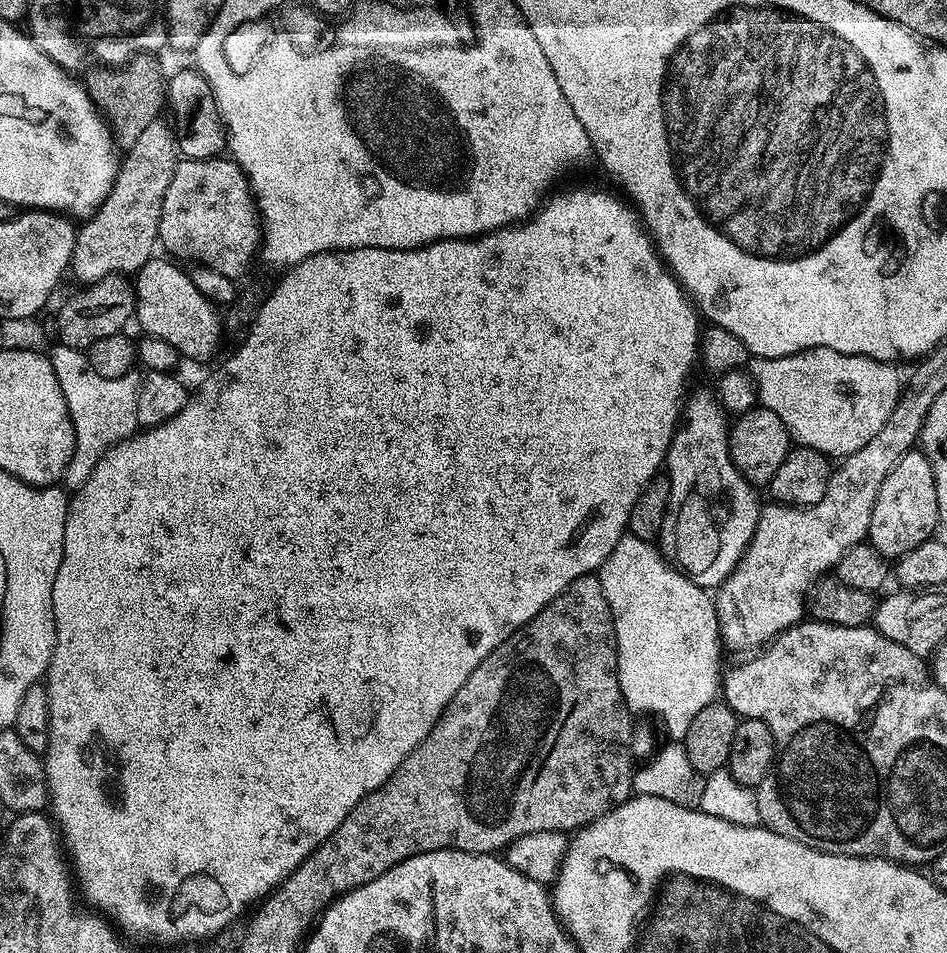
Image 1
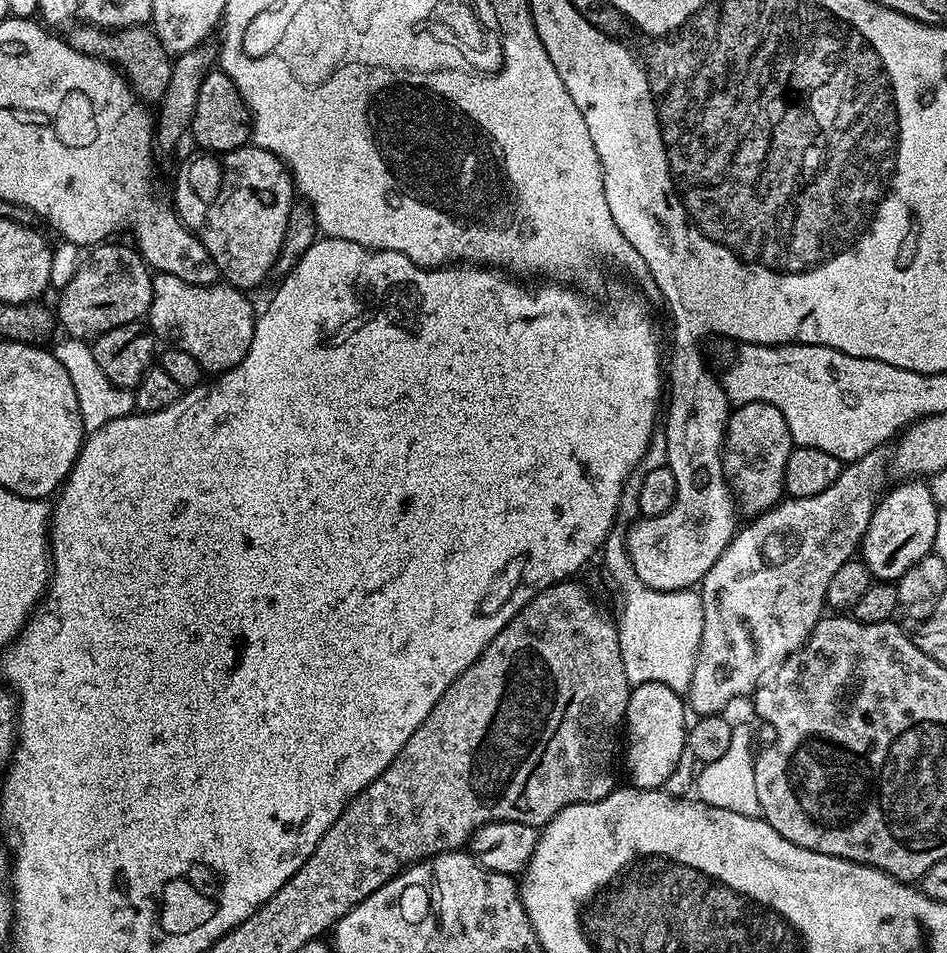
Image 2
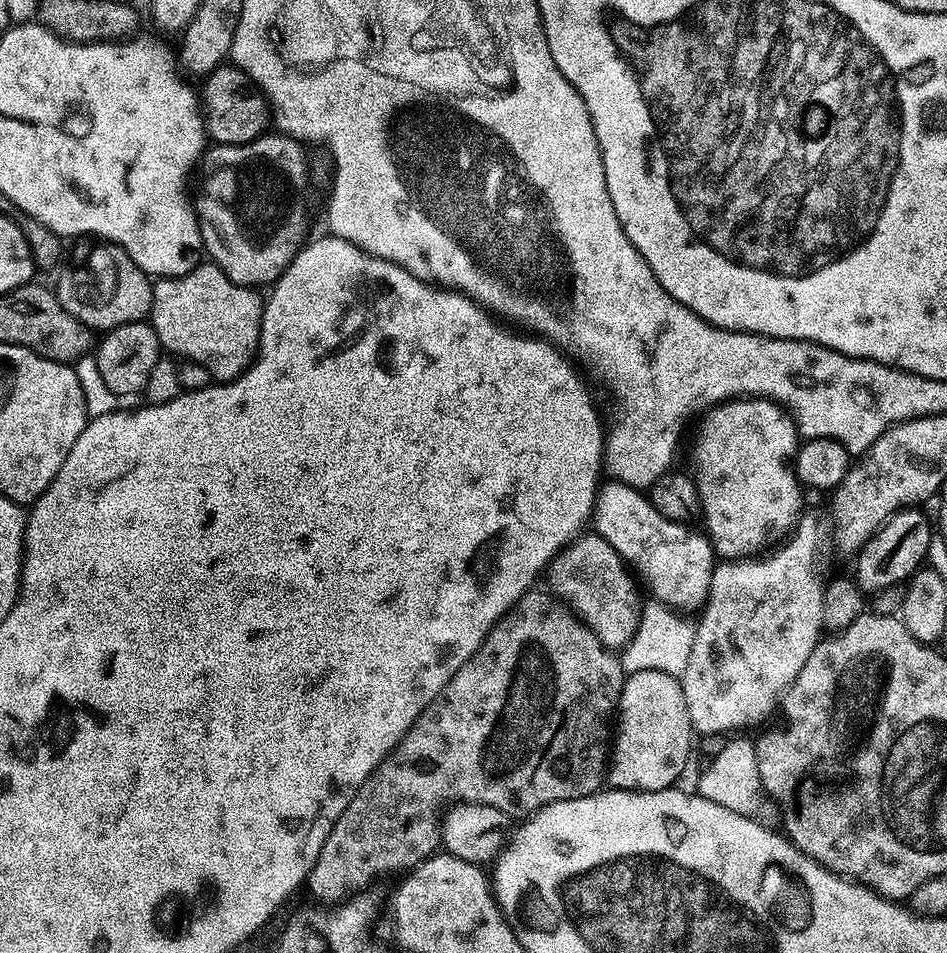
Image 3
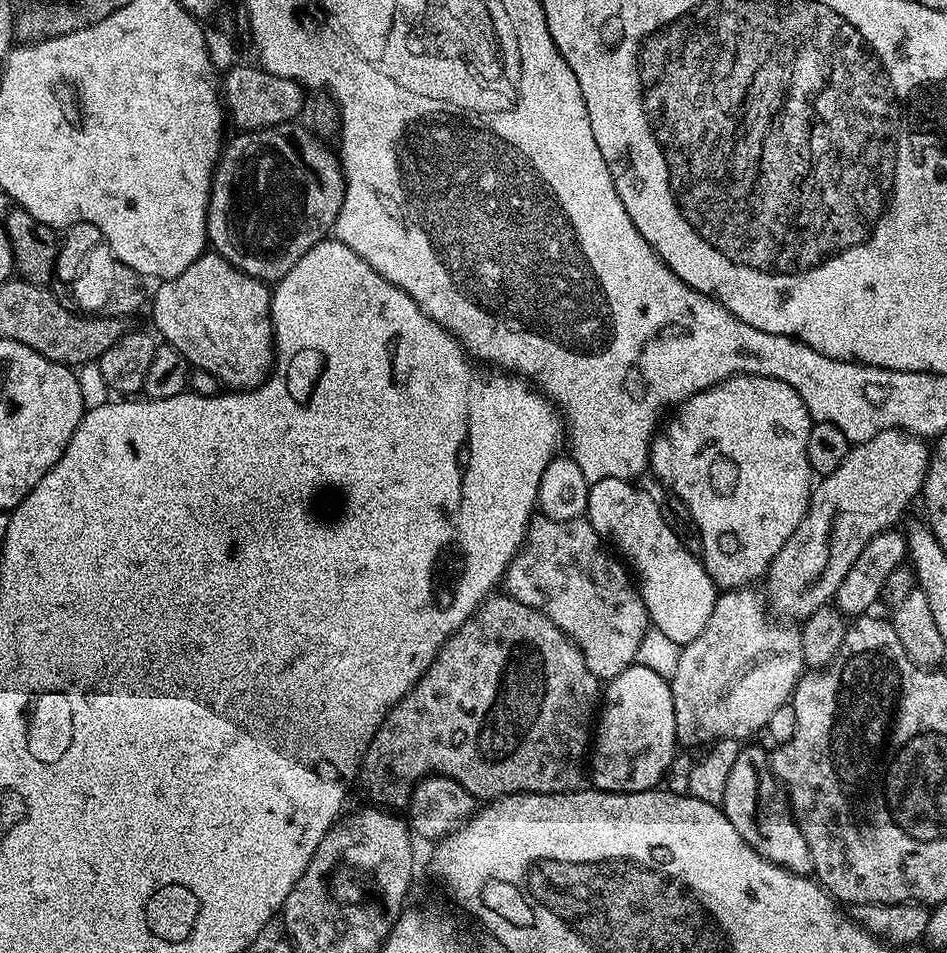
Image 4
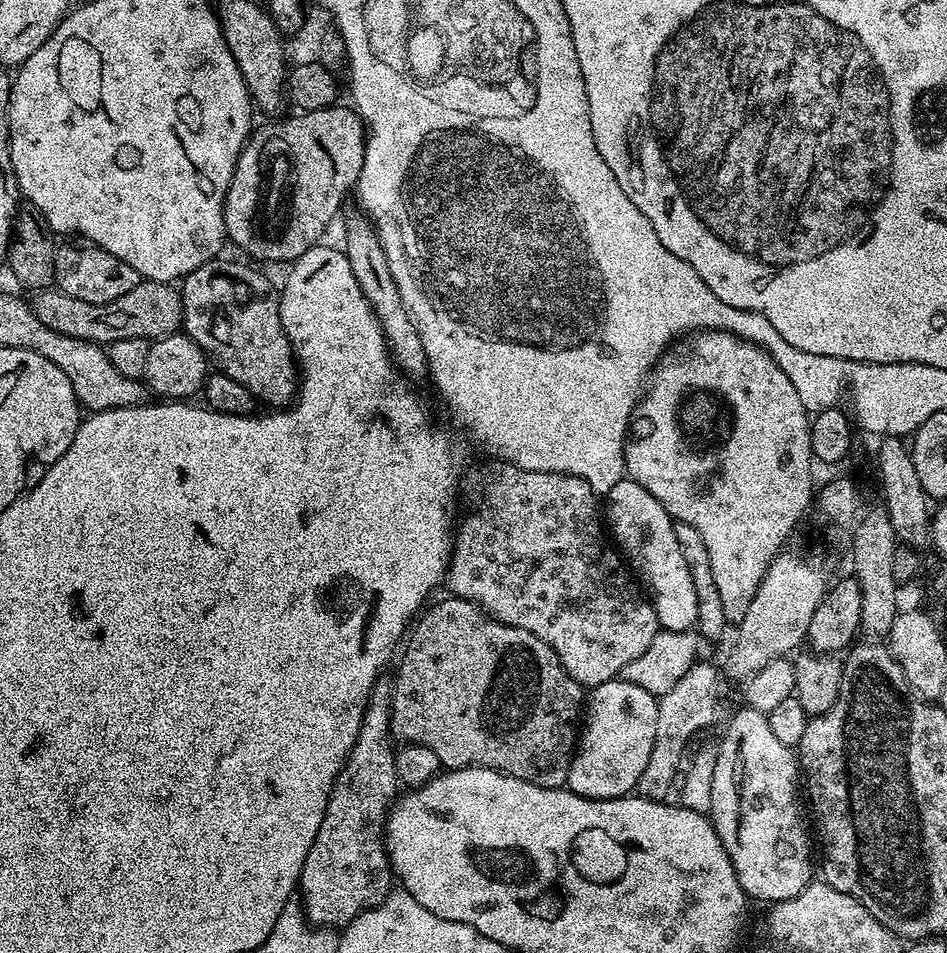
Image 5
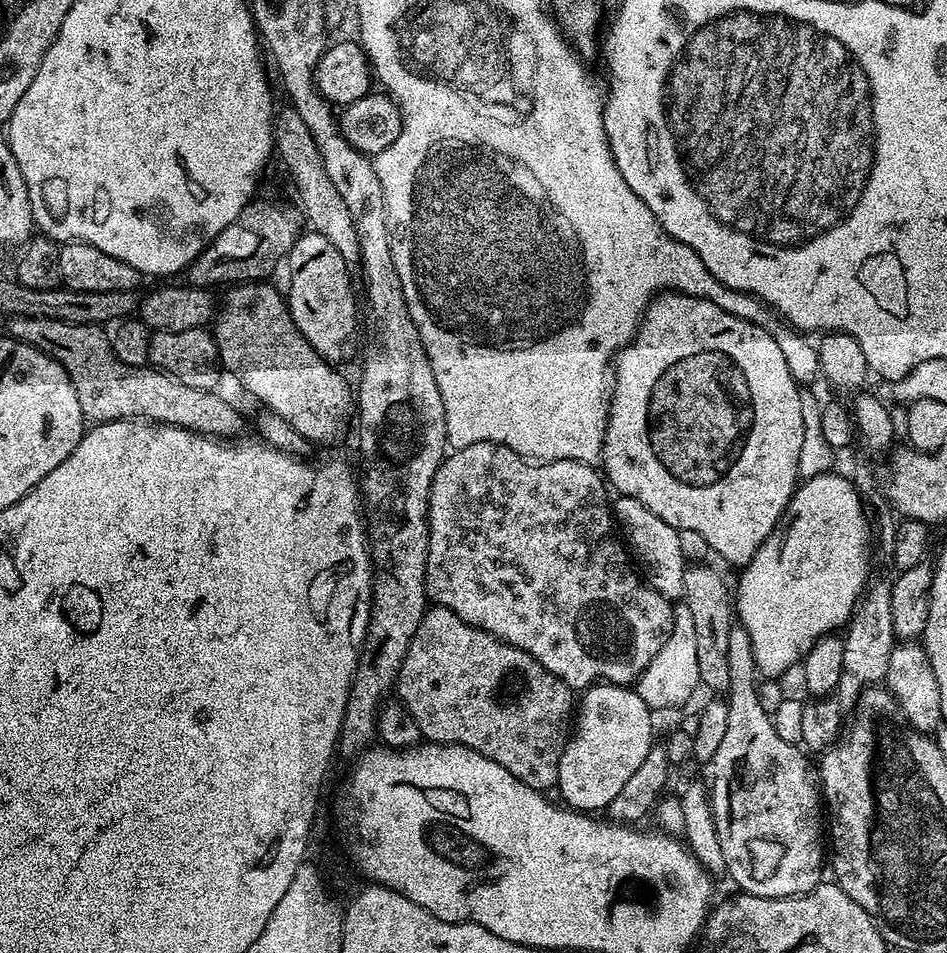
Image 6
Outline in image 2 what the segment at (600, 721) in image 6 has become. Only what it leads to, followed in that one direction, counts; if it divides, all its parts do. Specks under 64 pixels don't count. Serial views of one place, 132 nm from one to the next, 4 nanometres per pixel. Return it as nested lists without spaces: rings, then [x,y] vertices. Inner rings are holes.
[[[637,684],[628,693],[624,715],[628,753],[623,753],[622,764],[628,767],[631,787],[660,790],[665,787],[686,752],[686,704],[681,693],[665,684]]]

